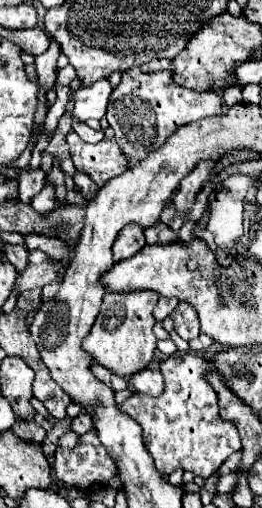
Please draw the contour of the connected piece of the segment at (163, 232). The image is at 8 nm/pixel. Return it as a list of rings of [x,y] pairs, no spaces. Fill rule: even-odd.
[[[157,221],[155,225],[145,229],[145,239],[147,239],[149,245],[155,245],[155,243],[171,243],[171,241],[175,241],[179,237],[171,227],[167,227],[165,223]]]

